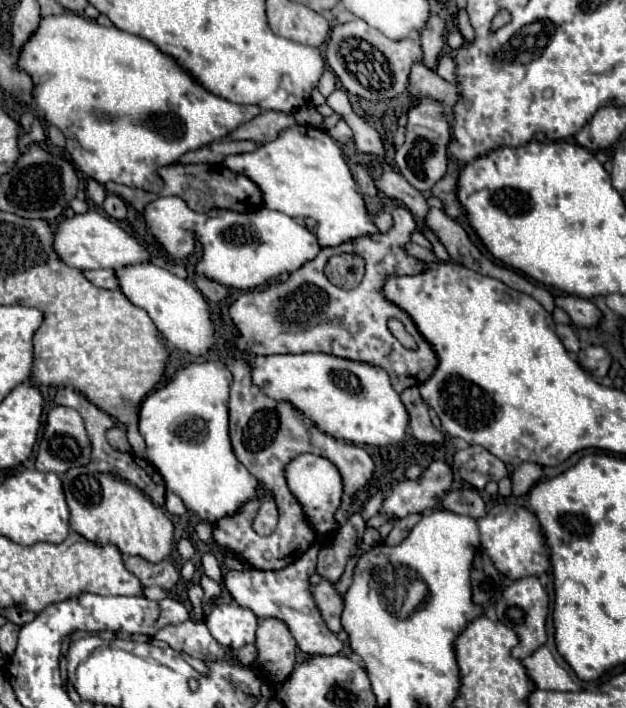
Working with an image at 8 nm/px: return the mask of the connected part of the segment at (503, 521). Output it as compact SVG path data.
M499 503L477 523L481 531L481 549L491 557L495 567L511 581L517 581L529 575L539 577L549 569L549 547L545 543L539 519L523 505Z

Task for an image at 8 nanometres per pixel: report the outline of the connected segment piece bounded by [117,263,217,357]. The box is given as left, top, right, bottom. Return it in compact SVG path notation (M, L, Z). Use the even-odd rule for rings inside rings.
M153 263L123 267L117 271L117 277L121 283L121 291L127 295L127 299L149 313L157 329L171 345L193 357L201 357L217 345L217 333L213 327L209 303L201 295L201 291L195 289L189 281L179 279L177 275Z

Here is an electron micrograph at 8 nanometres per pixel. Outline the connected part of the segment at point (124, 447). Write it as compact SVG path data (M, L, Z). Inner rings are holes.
M123 427L111 429L111 431L107 433L107 439L109 439L111 447L115 447L115 449L119 449L119 451L125 451L125 453L133 453L133 449L131 449L131 445L129 445L129 441L127 441L127 433L125 433Z

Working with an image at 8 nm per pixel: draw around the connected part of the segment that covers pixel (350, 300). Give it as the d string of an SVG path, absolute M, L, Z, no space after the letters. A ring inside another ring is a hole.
M397 207L393 209L393 229L389 233L377 233L377 235L367 235L359 237L353 241L347 241L339 247L325 247L319 251L319 255L305 263L299 271L285 275L281 281L273 281L265 291L249 291L243 293L229 309L229 315L233 317L233 323L239 327L239 351L247 351L253 355L281 355L281 353L291 353L291 347L285 343L289 335L293 333L303 333L319 323L325 321L335 321L335 319L349 319L353 317L357 323L355 331L349 331L351 337L359 343L359 347L341 347L341 357L353 359L353 361L365 361L383 367L397 393L403 393L405 389L413 385L425 383L433 371L437 369L437 355L433 347L425 341L425 337L417 331L415 323L411 317L391 303L383 295L383 285L389 275L417 275L425 271L425 263L419 261L417 257L407 255L405 245L411 241L411 233L417 231L417 221L411 215L409 209ZM339 253L361 253L365 259L365 277L363 281L351 289L337 289L335 285L329 283L329 279L323 275L323 267L331 255ZM397 317L403 321L407 331L413 335L417 341L419 349L409 351L405 349L387 329L387 319Z

